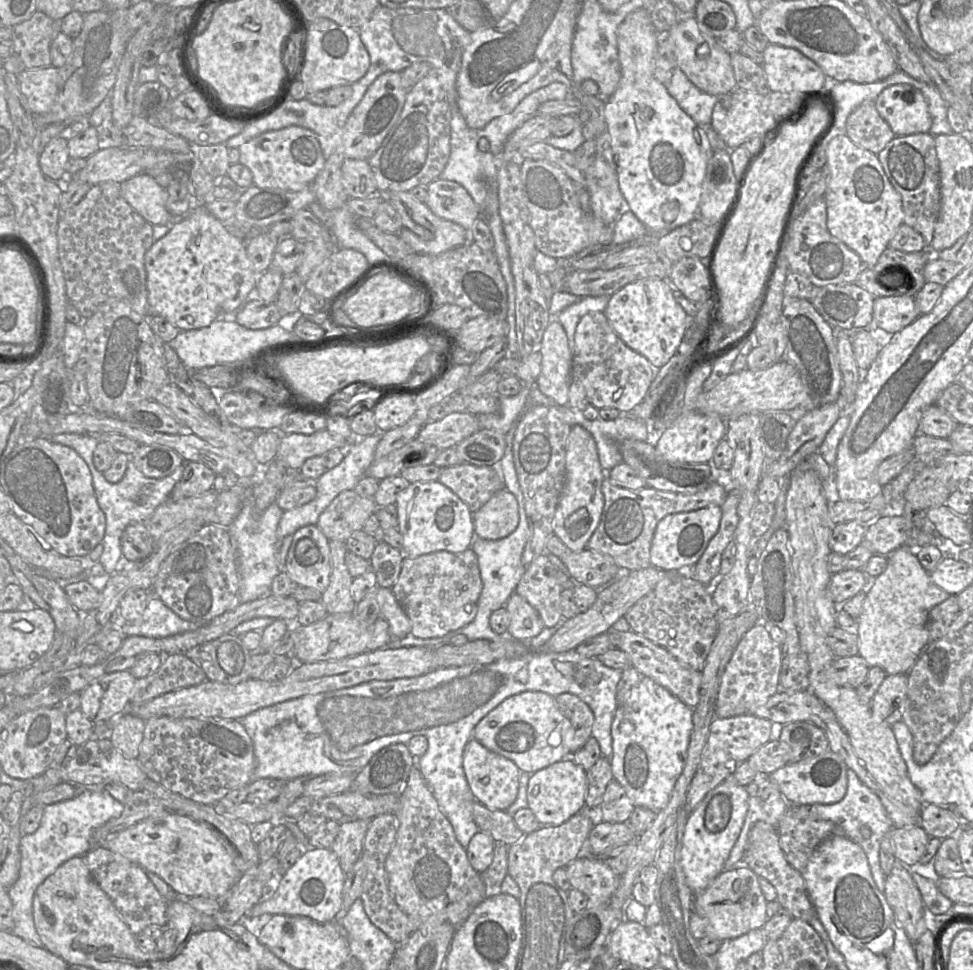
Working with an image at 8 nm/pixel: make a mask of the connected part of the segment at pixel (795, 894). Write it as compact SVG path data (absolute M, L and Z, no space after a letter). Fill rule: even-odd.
M758 821L752 826L742 864L745 864L756 875L766 879L773 885L777 892L776 900L782 908L789 912L792 918L801 919L809 923L816 916L801 873L787 862L780 848L777 826L765 821Z

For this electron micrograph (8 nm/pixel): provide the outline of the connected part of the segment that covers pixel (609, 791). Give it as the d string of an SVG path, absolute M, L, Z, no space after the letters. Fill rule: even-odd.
M613 779L607 785L602 802L597 809L597 823L600 821L627 822L634 809L635 805L623 786Z

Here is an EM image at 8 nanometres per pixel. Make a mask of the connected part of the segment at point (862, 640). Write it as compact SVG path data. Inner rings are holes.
M900 547L890 553L888 556L888 564L886 569L873 580L873 586L866 594L866 597L863 602L862 611L857 620L857 624L855 626L855 631L858 634L858 655L863 657L869 667L877 666L882 668L887 675L896 675L896 674L908 674L911 668L916 663L918 657L921 655L925 647L930 643L930 635L928 631L928 613L935 606L941 604L941 602L946 601L950 596L957 595L949 595L947 592L939 588L930 578L930 573L928 573L920 564L916 554L915 549L911 549L909 547Z

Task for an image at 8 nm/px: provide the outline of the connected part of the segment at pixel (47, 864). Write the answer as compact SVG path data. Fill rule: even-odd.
M84 788L77 796L44 807L39 828L20 840L21 863L17 881L7 892L12 902L14 927L11 932L30 945L44 947L33 919L33 897L38 886L67 860L84 856L94 846L94 832L111 818L117 818L124 805L103 789Z

